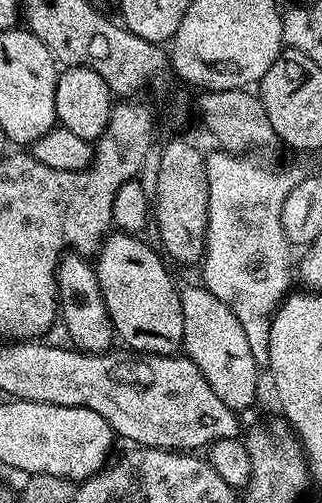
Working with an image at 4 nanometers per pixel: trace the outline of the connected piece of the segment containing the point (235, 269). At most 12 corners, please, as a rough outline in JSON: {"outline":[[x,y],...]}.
{"outline":[[207,155],[202,286],[260,364],[294,274],[282,207],[306,177]]}

